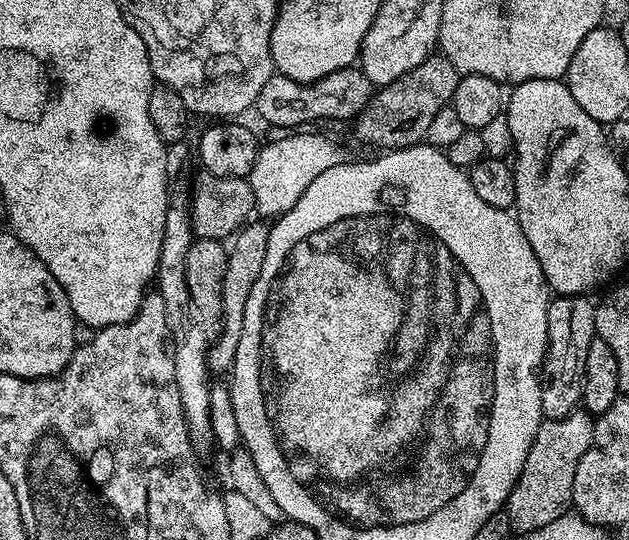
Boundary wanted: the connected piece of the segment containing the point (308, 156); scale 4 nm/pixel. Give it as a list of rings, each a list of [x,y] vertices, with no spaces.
[[[296,131],[259,148],[256,164],[248,176],[258,213],[277,217],[286,212],[321,173],[342,163],[338,157],[346,157],[343,146],[336,145],[324,135],[308,132]]]

